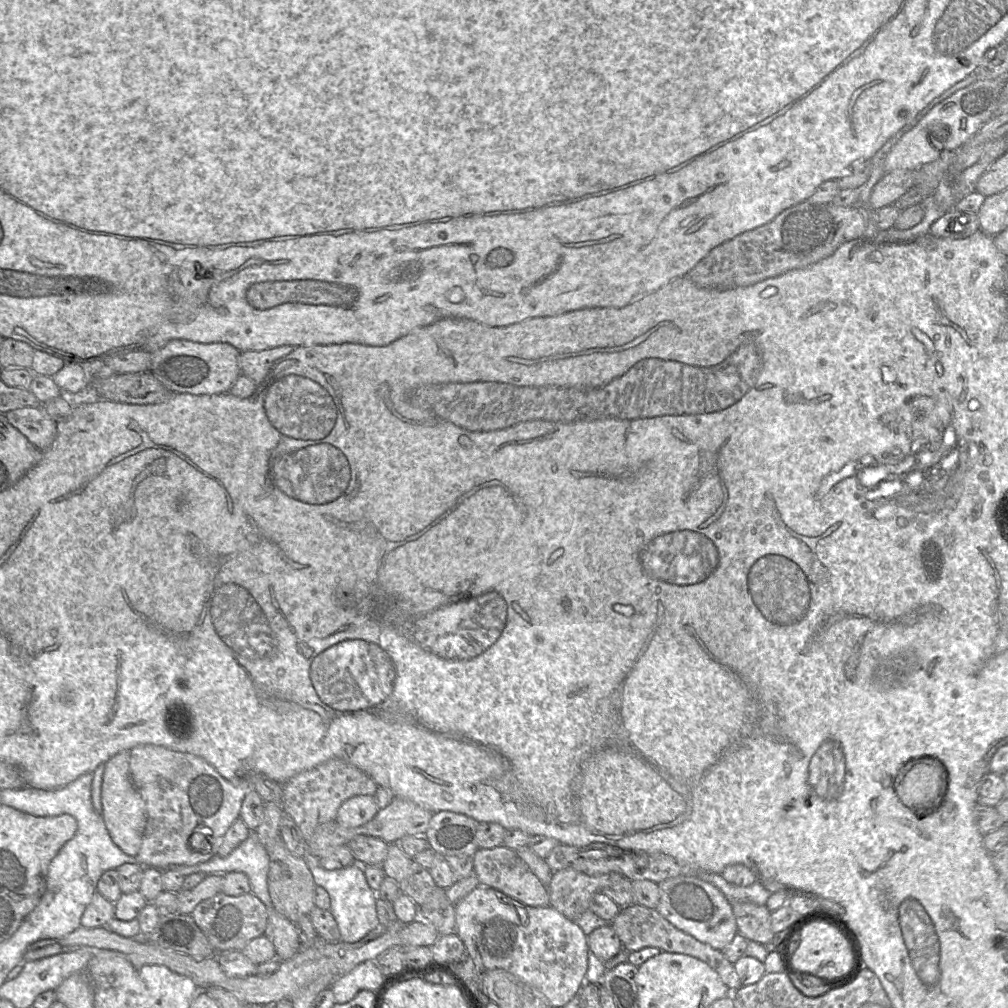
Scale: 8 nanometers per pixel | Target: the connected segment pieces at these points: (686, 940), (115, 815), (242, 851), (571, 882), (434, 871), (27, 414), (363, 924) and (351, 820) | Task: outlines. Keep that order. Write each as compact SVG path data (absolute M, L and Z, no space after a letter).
M631 904L626 908L621 908L619 914L609 924L621 940L623 948L629 952L637 952L645 947L655 947L664 952L689 955L707 963L720 976L731 992L742 986L734 964L727 960L720 950L702 943L676 928L656 909L647 908L640 904Z
M124 750L105 763L101 801L102 817L112 841L125 854L135 857L140 850L146 825L146 805L131 780L129 761L130 751Z
M255 831L226 857L214 855L206 862L192 866L173 865L165 870L178 871L184 877L193 873L242 872L249 879L250 893L261 900L268 909L273 908L267 884L269 858Z
M572 868L552 874L548 886L549 906L571 921L575 921L589 910L594 894L601 892L624 878L620 873L611 872L600 876L588 876Z
M443 855L436 856L429 873L438 887L447 889L473 872L473 856Z
M24 407L5 413L9 424L16 428L40 451L51 447L57 435L57 423L41 408Z
M309 854L305 859L315 884L324 888L330 896L329 911L338 925L340 941L347 943L360 941L380 925L376 913L377 895L368 885L363 867L360 864L354 863L345 868L327 870L321 867L317 861L310 860Z
M357 795L345 800L338 809L336 821L343 827L355 828L369 822L379 811L374 797Z

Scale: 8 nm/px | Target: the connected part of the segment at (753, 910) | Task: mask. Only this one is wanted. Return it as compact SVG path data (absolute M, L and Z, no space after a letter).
M733 901L738 934L747 940L761 944L771 943L774 933L771 929L771 912L765 905L749 901Z

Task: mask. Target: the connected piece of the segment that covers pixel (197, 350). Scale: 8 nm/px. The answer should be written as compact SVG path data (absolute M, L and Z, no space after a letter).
M175 339L152 352L150 372L171 393L196 395L220 394L229 392L238 376L240 351L229 343L201 343Z

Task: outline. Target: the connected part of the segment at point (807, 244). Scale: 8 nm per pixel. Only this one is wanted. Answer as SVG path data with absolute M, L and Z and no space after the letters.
M804 201L784 210L770 222L743 232L713 248L686 276L701 288L719 291L751 286L791 270L809 267L831 256L843 243L862 237L867 227L867 221L867 205L838 206L831 202L811 204Z

